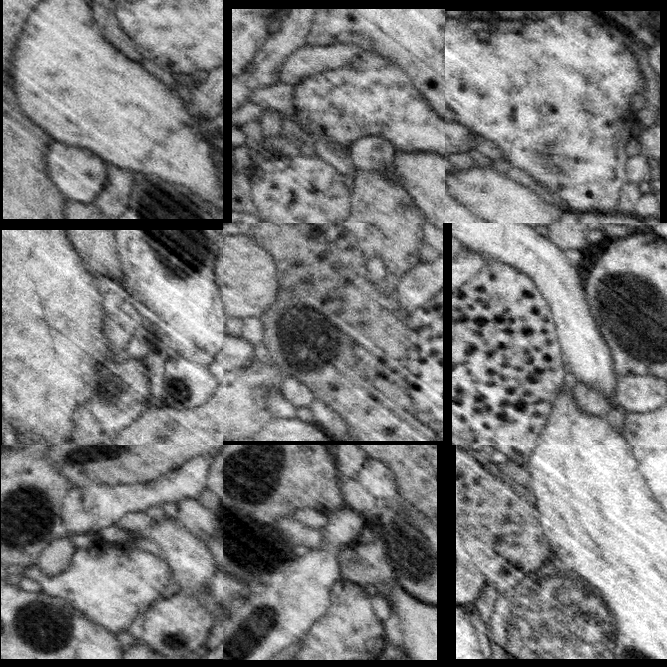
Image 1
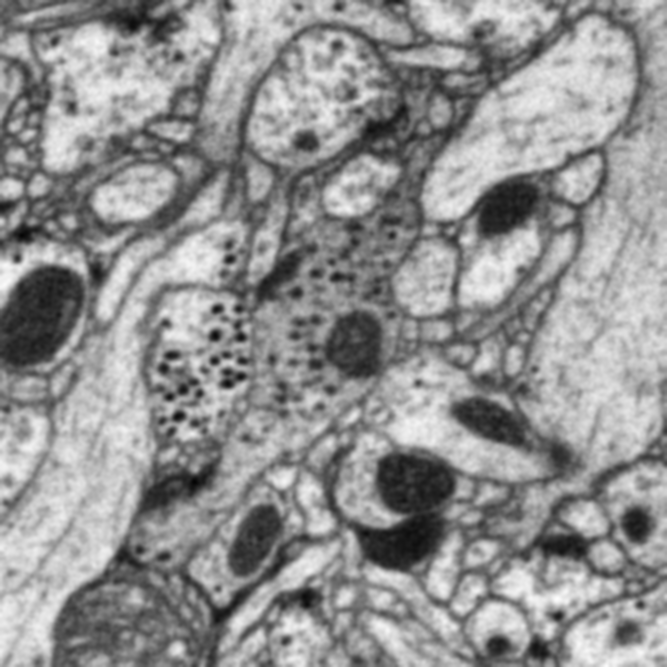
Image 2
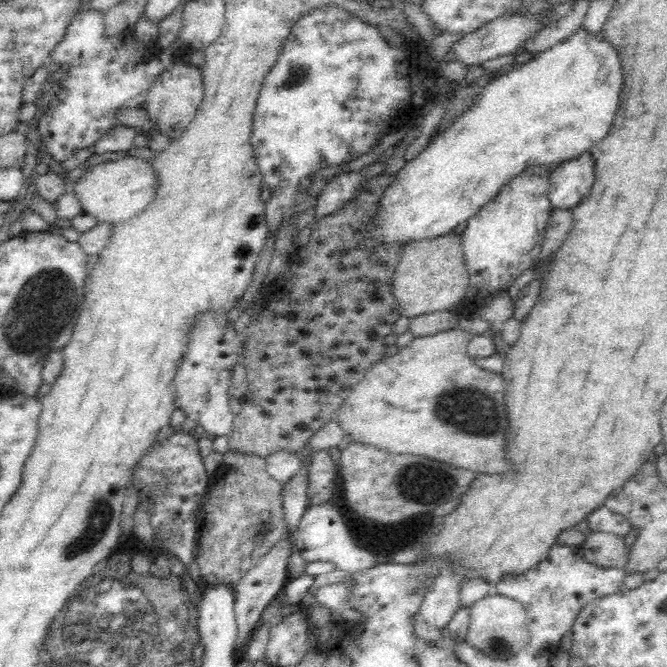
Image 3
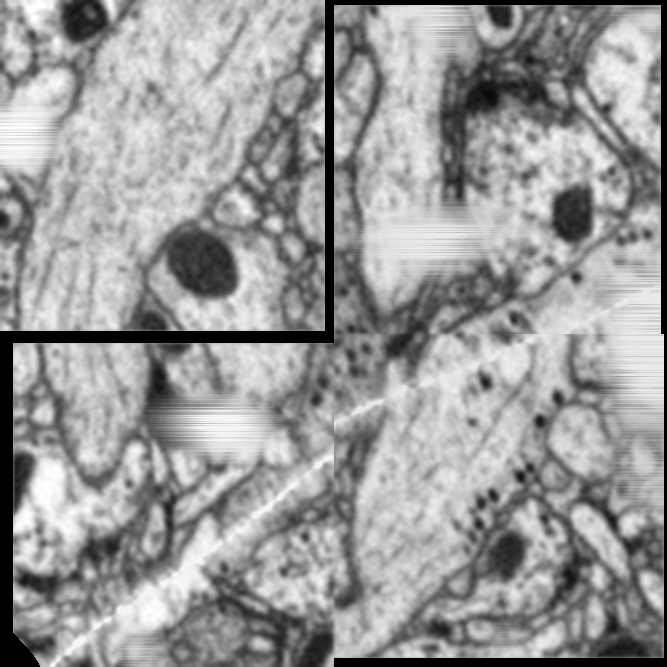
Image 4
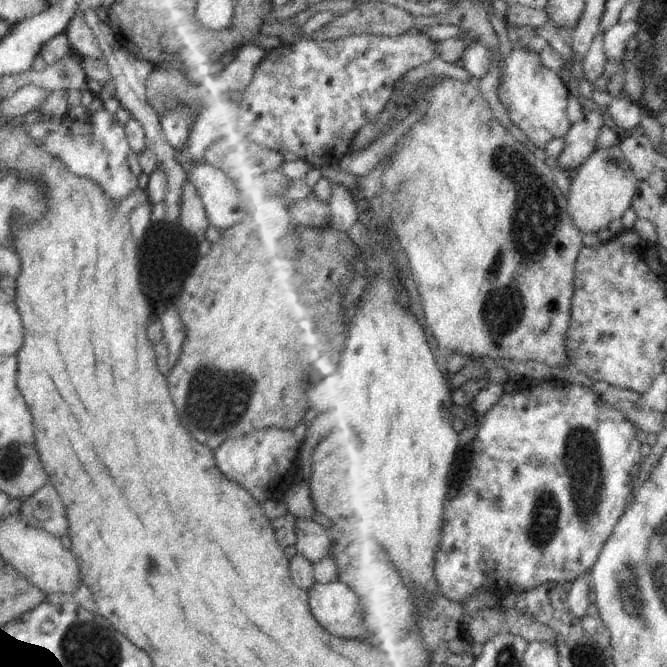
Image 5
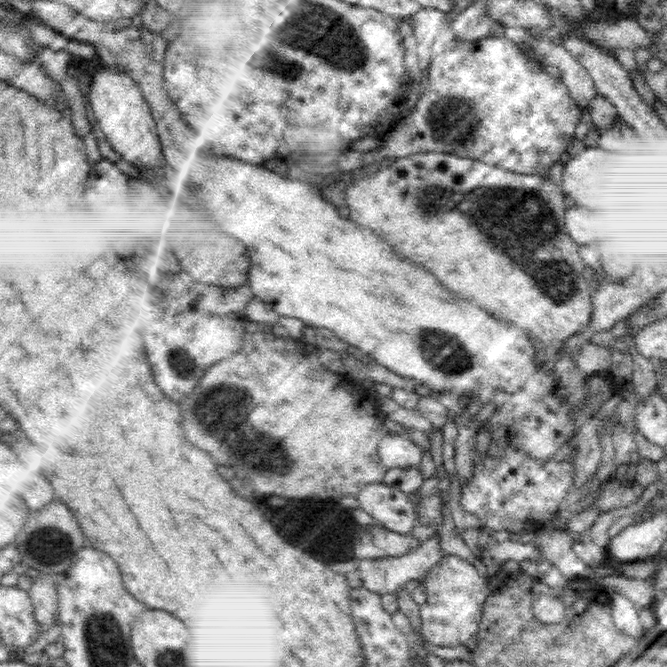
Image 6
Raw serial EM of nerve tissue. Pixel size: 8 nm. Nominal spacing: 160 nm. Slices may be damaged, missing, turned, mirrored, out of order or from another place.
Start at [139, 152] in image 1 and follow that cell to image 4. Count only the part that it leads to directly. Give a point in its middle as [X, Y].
[400, 175]

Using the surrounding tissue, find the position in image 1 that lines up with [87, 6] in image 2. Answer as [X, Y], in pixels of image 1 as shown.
[572, 17]

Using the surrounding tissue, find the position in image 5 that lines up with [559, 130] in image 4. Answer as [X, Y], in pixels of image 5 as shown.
[564, 525]

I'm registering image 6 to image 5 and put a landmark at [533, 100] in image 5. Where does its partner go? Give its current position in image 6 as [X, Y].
[628, 287]

